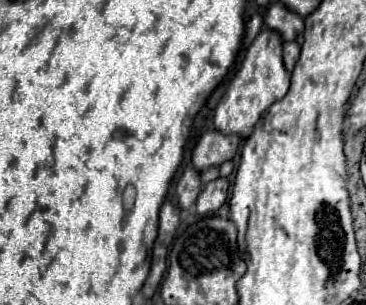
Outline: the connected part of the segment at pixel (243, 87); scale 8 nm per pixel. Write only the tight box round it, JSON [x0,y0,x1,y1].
[213,28,289,136]

